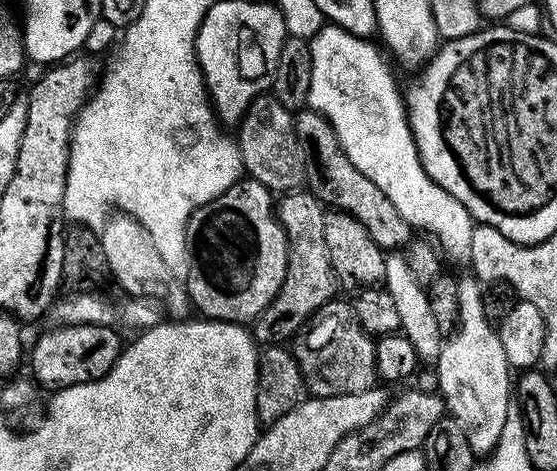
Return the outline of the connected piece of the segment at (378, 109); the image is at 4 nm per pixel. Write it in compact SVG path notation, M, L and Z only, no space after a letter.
M324 25L309 42L313 53L313 81L309 85L307 107L324 115L329 125L333 125L333 133L341 149L345 149L345 157L349 157L349 161L353 161L353 165L357 165L357 169L361 169L361 173L365 173L365 177L369 177L369 181L373 181L373 185L377 185L377 189L381 189L381 193L385 193L385 197L397 205L397 213L401 213L401 217L405 217L412 228L419 230L420 227L423 230L420 232L434 237L444 252L447 250L453 258L466 260L471 254L476 224L465 205L461 205L457 197L445 193L445 189L441 189L441 185L437 185L425 173L415 139L411 135L411 127L407 123L401 87L399 91L395 75L390 65L383 60L382 53L371 44L370 38L354 35L334 25Z

